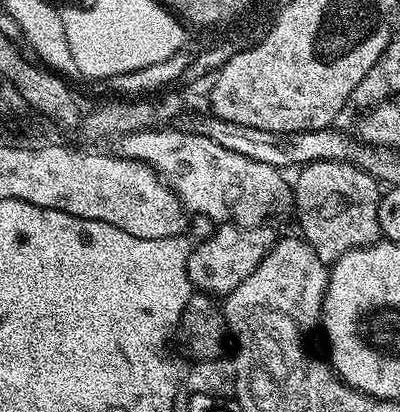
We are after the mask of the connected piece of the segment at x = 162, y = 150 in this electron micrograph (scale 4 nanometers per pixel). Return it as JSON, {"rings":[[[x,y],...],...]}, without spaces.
{"rings":[[[170,126],[152,127],[149,130],[139,130],[136,133],[124,134],[116,146],[117,153],[126,159],[146,163],[171,187],[180,198],[185,209],[192,214],[209,217],[213,222],[223,224],[232,221],[237,226],[259,226],[276,212],[288,209],[294,202],[294,190],[291,183],[284,180],[283,171],[272,165],[251,160],[242,153],[223,148],[209,137],[201,134],[182,132]]]}

